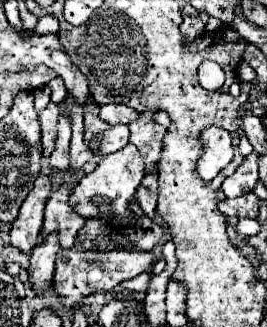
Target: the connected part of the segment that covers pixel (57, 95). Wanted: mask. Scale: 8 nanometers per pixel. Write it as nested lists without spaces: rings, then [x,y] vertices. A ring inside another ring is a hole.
[[[56,76],[52,82],[48,82],[48,86],[52,89],[51,101],[54,104],[58,104],[66,98],[66,86],[60,76]]]

